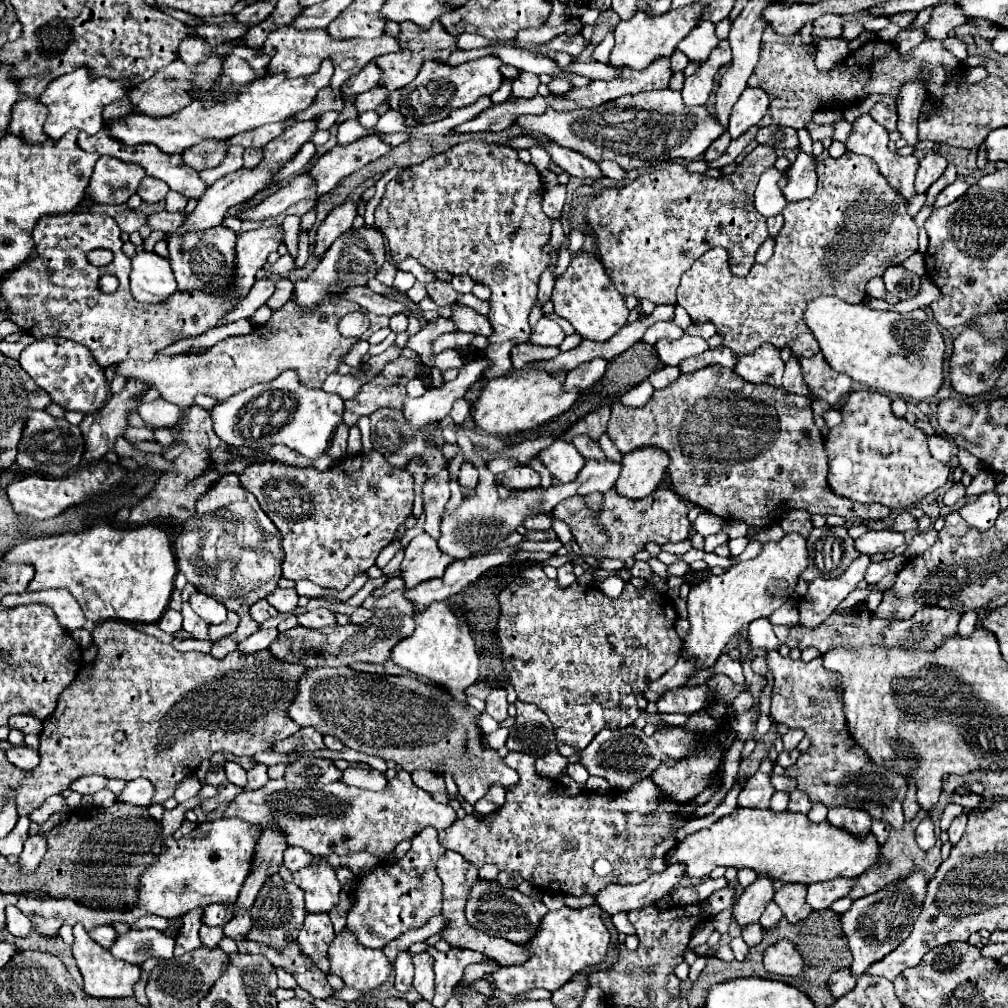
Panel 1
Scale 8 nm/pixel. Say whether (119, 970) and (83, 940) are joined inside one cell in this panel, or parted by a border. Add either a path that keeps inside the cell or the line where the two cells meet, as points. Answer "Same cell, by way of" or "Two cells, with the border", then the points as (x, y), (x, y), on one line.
Same cell, by way of (97, 959)

